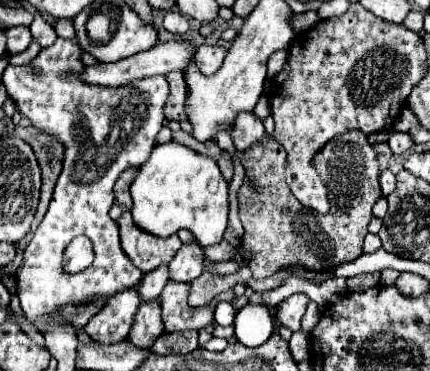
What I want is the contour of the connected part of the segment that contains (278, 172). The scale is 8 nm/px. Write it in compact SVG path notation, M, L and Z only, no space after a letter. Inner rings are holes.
M348 130L328 142L312 164L328 186L330 210L316 214L293 196L286 184L286 150L272 138L258 140L248 150L236 150L246 170L246 182L238 190L238 214L244 226L242 250L252 252L250 270L254 278L268 278L278 268L302 266L306 270L334 270L362 254L364 236L372 218L372 206L382 196L378 184L378 154L362 130Z

